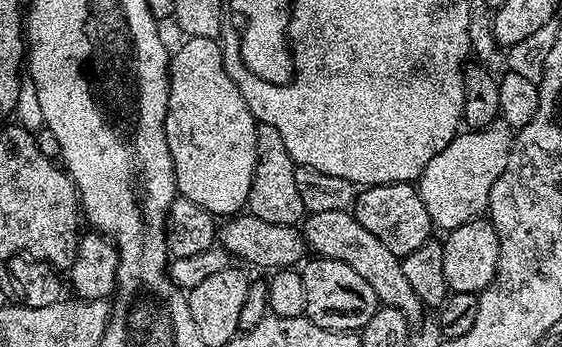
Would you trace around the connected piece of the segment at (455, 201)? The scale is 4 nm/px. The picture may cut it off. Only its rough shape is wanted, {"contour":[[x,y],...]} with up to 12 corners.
{"contour":[[499,118],[459,131],[416,181],[435,229],[479,219],[508,166]]}

